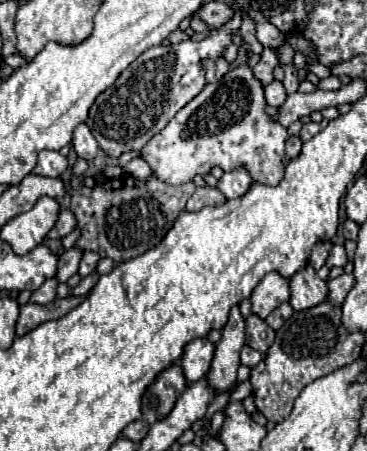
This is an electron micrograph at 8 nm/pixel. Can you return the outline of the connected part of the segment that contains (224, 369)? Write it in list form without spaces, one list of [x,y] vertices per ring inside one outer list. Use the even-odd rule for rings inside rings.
[[[233,307],[229,321],[221,331],[221,341],[217,343],[211,369],[207,373],[207,383],[215,395],[231,391],[235,387],[237,369],[239,369],[239,351],[245,343],[245,321],[239,313],[239,307]]]

